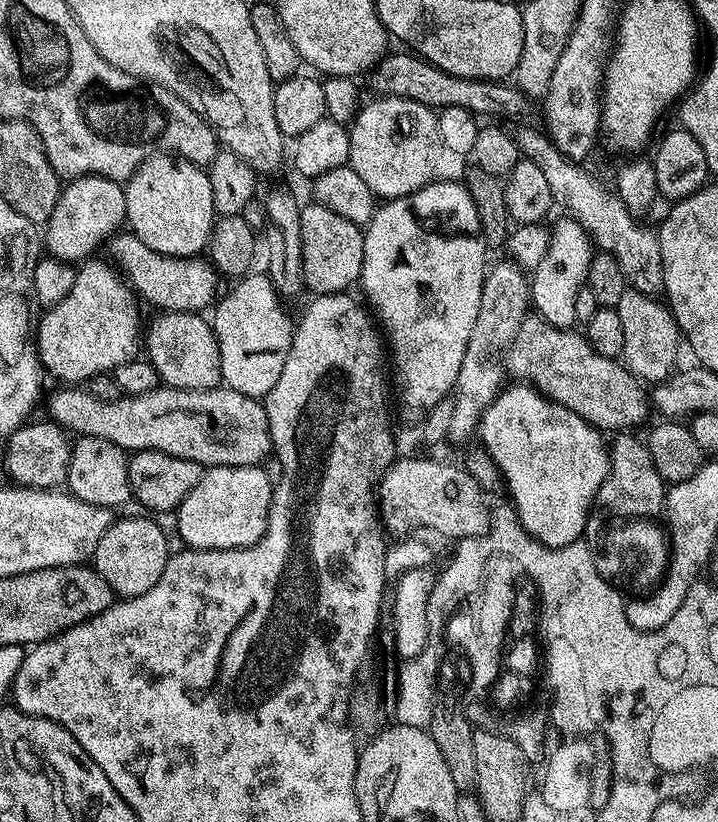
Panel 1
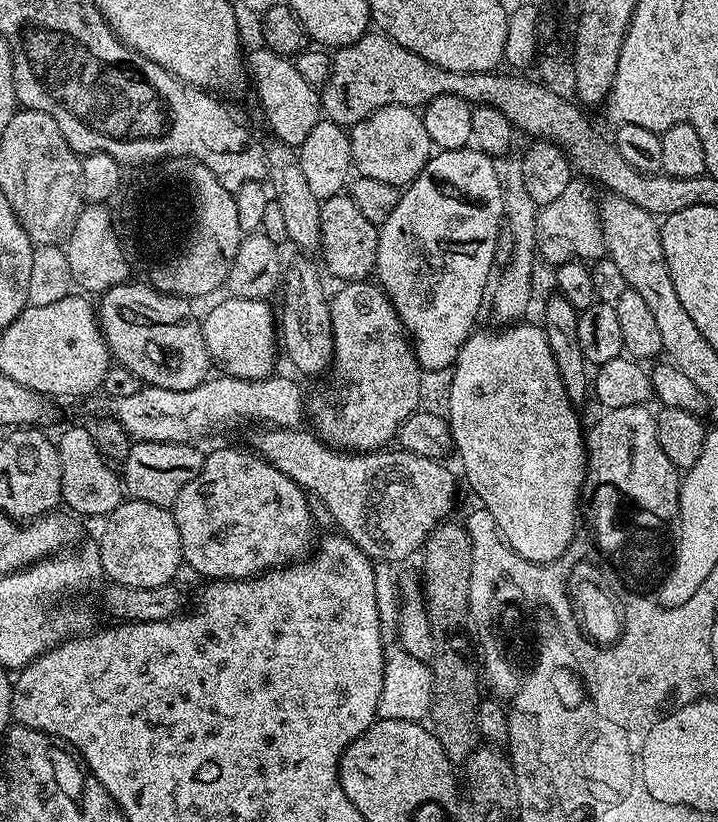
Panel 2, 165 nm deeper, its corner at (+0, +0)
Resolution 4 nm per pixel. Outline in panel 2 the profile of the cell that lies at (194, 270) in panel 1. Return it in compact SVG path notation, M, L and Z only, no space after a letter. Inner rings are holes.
M88 202L81 208L68 239L63 245L66 263L70 266L73 285L84 294L103 294L108 289L125 283L129 279L129 257L118 235L118 228L112 225L109 205L104 202ZM125 256L125 257L124 257Z

